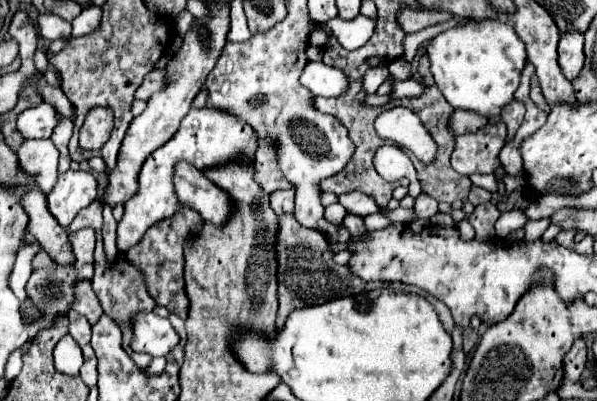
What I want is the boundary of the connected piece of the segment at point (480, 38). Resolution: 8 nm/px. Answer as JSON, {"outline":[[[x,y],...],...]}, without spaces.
{"outline":[[[480,21],[478,25],[454,27],[434,37],[428,47],[432,75],[436,87],[442,91],[452,107],[472,109],[484,117],[498,115],[502,105],[514,99],[520,83],[520,71],[526,63],[524,43],[518,39],[514,27],[500,21]]]}

